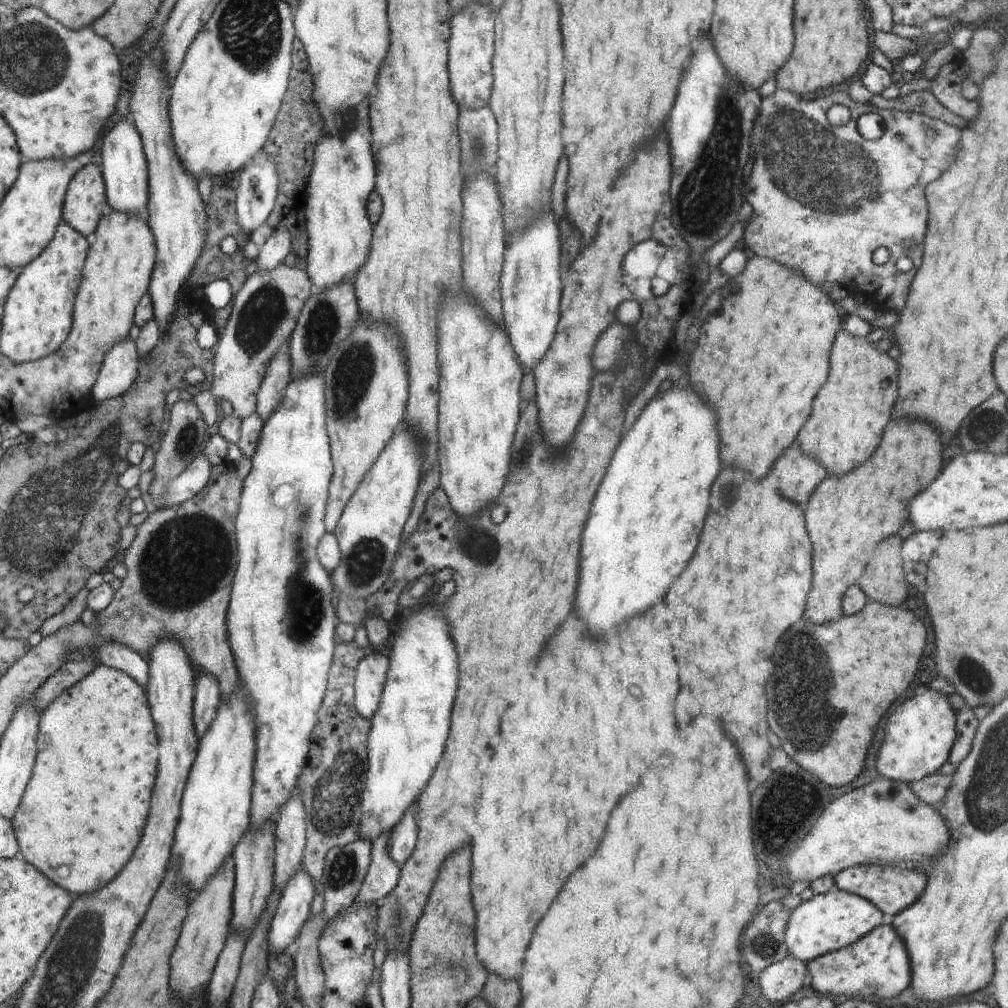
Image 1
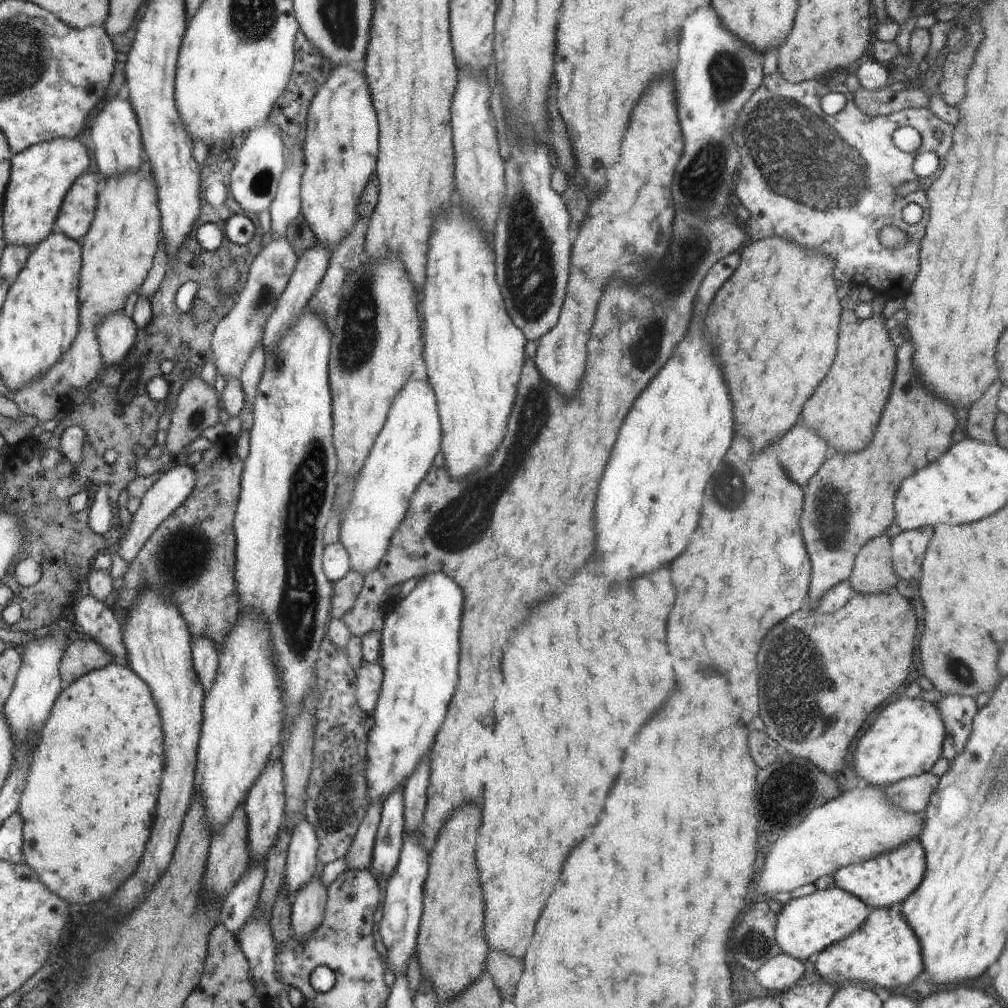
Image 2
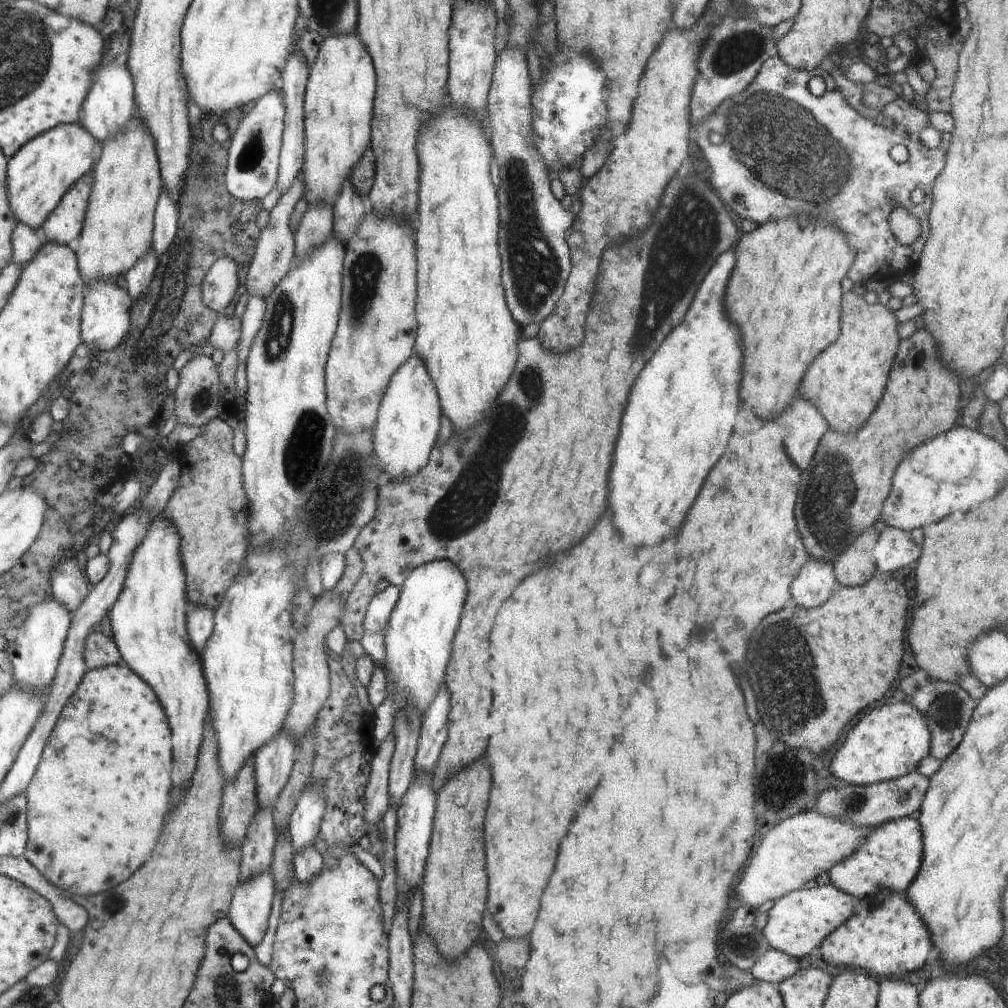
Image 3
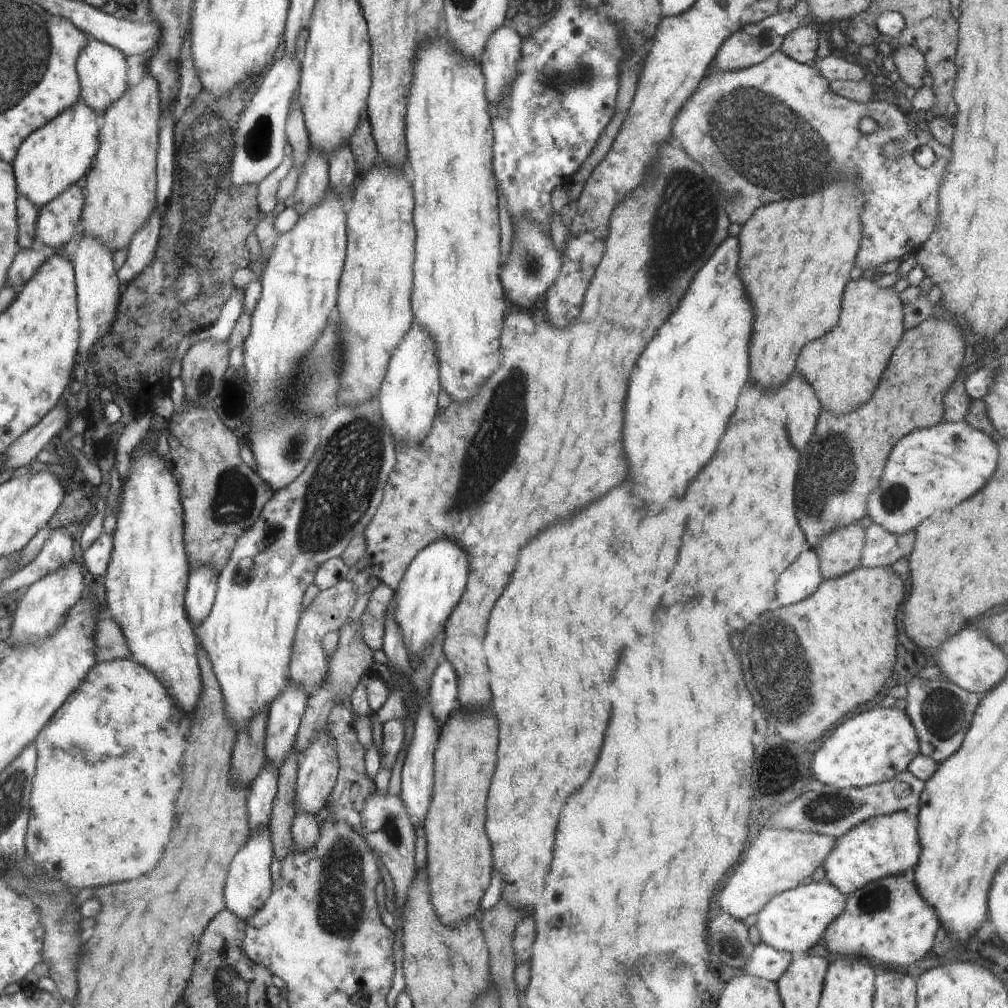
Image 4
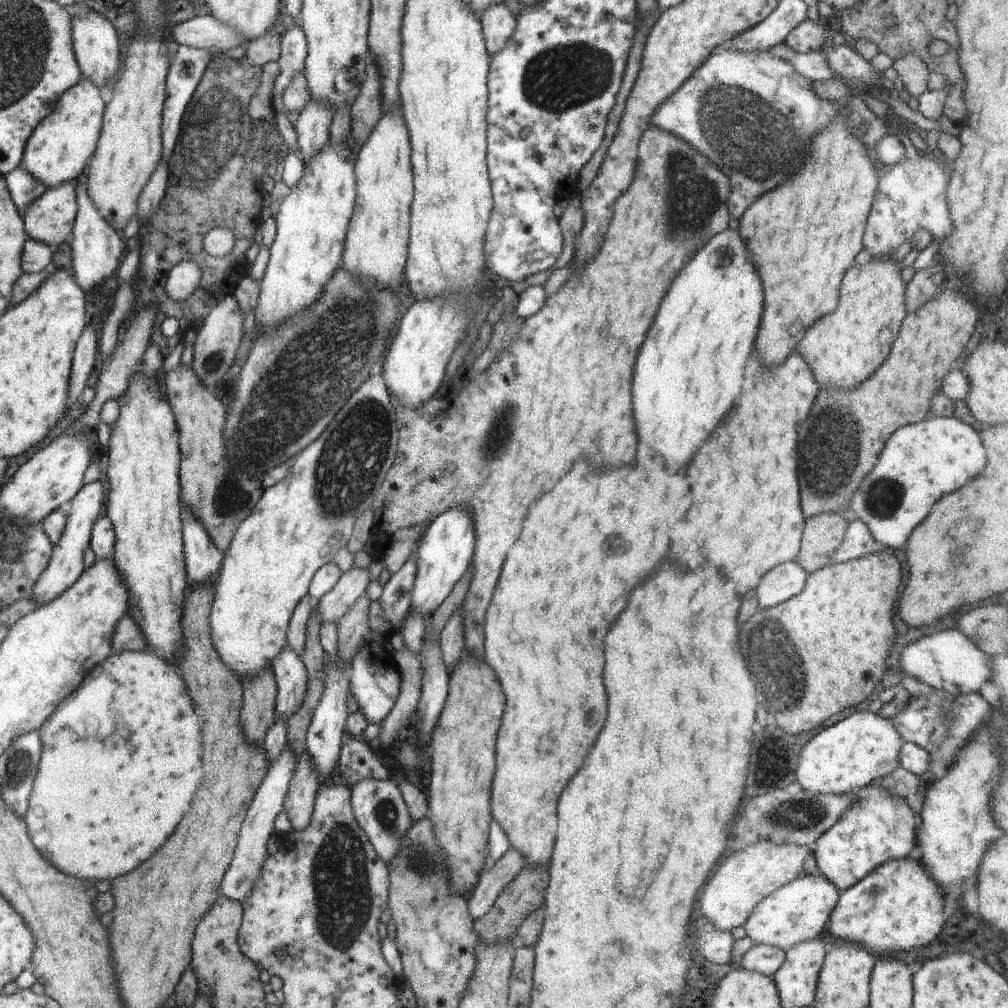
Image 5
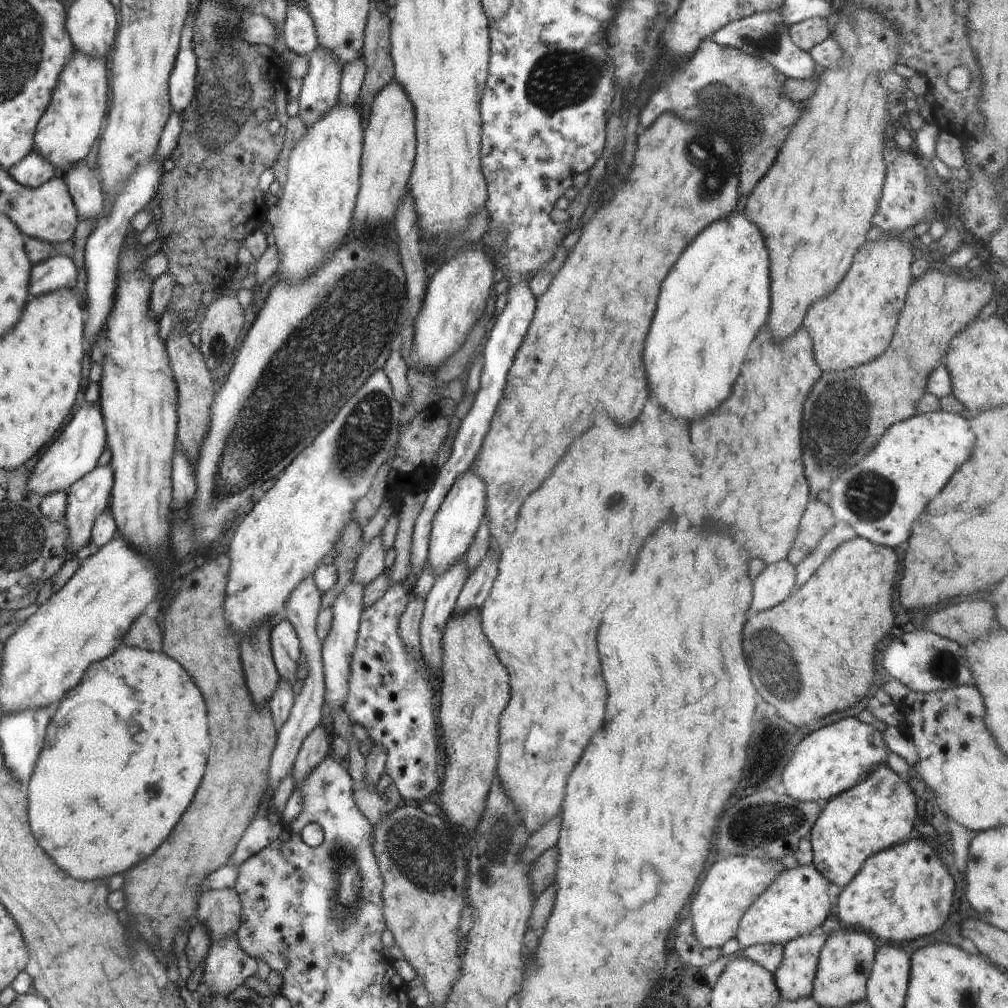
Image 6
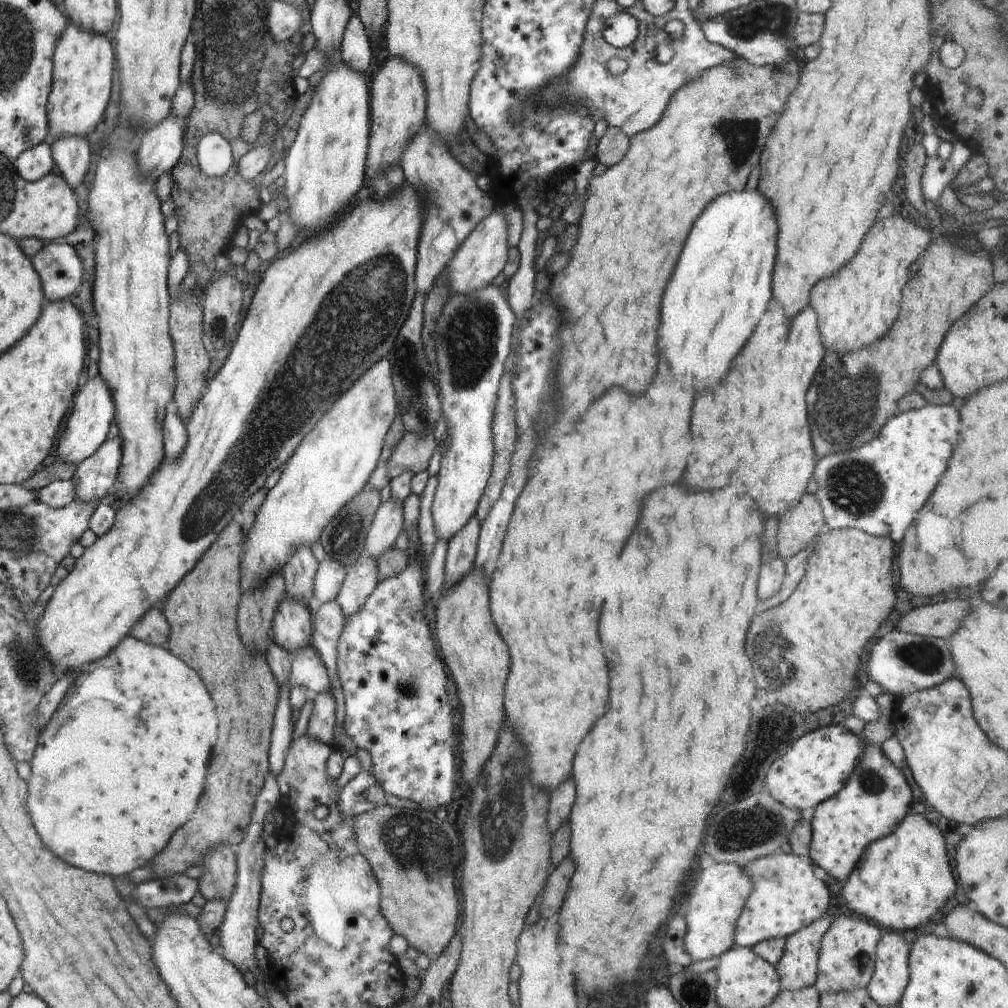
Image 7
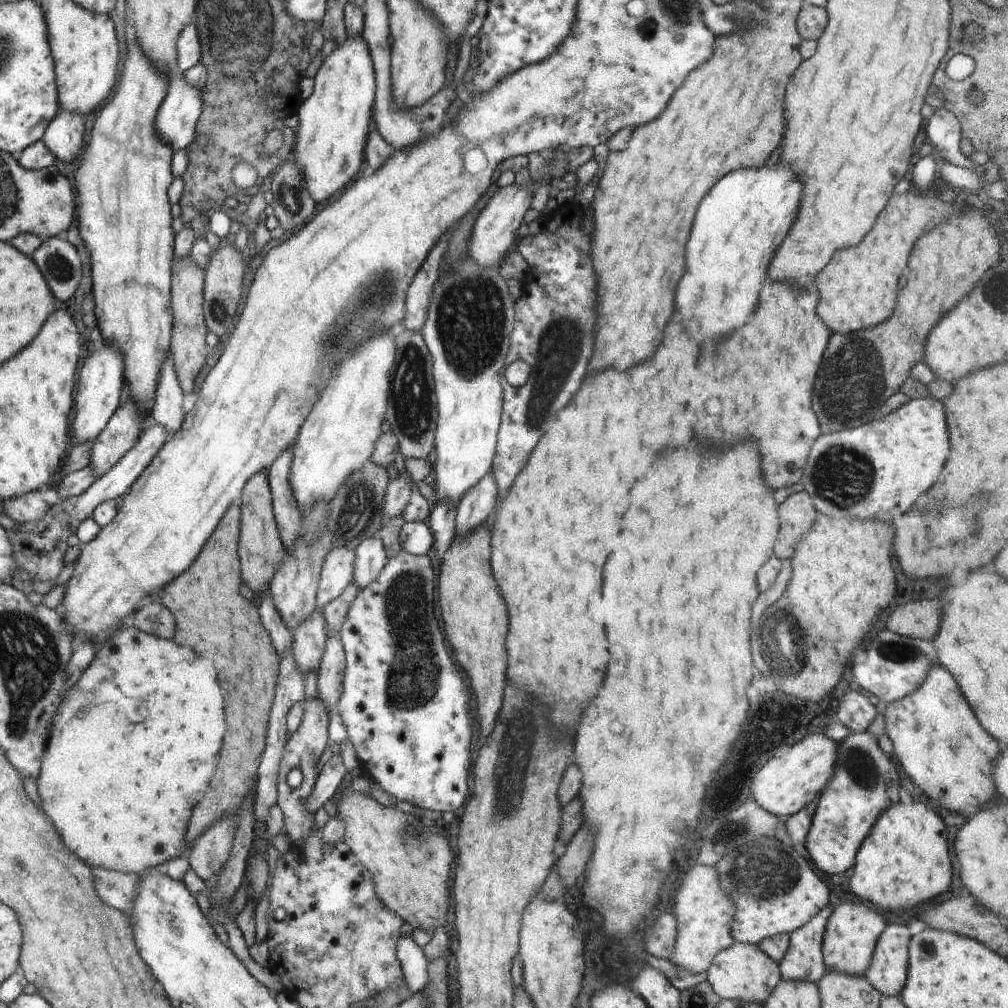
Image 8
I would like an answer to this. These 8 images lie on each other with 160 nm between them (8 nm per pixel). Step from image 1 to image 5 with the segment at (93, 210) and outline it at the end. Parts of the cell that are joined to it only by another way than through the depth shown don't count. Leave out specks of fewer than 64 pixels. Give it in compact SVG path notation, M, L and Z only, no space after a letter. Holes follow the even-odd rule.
M70 182L46 189L22 213L28 236L48 246L58 246L68 238L75 224L74 216L78 216L78 204Z

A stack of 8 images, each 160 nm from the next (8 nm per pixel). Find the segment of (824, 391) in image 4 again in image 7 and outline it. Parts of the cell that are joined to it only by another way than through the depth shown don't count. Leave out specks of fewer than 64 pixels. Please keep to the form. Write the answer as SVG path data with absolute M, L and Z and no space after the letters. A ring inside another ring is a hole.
M897 208L896 212L882 222L875 222L865 234L856 256L848 266L844 266L830 278L818 281L811 290L808 304L816 313L818 326L821 332L823 347L826 351L836 354L848 354L862 350L864 346L874 344L878 338L882 338L890 326L896 322L900 312L900 290L910 281L908 272L910 264L922 258L925 250L930 246L932 238L931 230L926 230L908 218L908 216Z

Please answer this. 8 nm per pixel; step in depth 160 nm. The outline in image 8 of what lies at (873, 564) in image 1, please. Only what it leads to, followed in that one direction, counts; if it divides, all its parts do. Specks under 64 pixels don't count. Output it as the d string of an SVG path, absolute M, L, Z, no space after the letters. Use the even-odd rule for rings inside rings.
M806 491L788 496L778 512L782 526L776 538L774 554L778 558L792 558L792 548L812 528L818 512Z

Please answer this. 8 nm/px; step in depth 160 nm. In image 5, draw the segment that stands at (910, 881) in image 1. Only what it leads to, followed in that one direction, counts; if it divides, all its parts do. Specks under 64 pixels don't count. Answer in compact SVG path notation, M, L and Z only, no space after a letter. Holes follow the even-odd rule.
M881 784L864 787L854 795L859 796L857 801L845 811L844 816L834 826L831 826L824 834L820 835L812 850L819 871L840 892L860 882L867 874L876 870L886 861L908 857L910 850L918 844L916 818L906 800L889 795L881 787Z

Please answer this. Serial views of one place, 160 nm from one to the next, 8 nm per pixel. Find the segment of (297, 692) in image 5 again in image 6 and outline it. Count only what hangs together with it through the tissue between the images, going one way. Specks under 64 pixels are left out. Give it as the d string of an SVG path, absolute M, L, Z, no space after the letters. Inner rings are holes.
M287 620L278 621L271 630L271 653L279 678L297 687L296 669L302 655L301 642Z

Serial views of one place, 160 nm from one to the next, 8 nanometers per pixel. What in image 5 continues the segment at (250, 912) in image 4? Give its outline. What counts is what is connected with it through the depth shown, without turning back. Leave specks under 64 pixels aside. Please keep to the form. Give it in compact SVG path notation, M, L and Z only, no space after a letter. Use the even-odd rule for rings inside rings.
M287 744L279 757L269 766L267 776L264 778L263 784L259 786L259 790L247 810L246 820L244 820L242 828L239 830L238 846L235 849L234 858L222 880L222 896L242 904L245 898L250 896L250 893L254 890L256 882L259 881L264 861L267 859L268 852L272 849L272 842L276 833L274 820L283 811L283 804L295 766L295 757Z

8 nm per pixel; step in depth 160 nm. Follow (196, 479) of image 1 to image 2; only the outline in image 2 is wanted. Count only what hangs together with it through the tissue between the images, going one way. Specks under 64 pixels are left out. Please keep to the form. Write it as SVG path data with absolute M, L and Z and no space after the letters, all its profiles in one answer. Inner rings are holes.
M172 464L160 474L160 478L145 492L138 510L132 514L130 525L125 528L124 542L120 542L120 547L116 550L124 562L130 564L136 559L146 540L192 494L194 486L196 486L196 472L193 466Z

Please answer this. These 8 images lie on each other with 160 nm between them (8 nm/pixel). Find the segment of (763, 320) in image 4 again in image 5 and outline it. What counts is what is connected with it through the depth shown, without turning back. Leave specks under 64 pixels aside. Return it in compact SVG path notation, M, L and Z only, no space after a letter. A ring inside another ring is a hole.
M842 110L822 134L814 137L812 156L800 170L798 178L794 176L780 188L760 195L744 211L739 220L739 235L764 286L764 312L756 338L756 352L764 358L762 362L766 366L782 364L794 352L812 322L836 310L842 276L854 264L858 252L864 249L863 234L877 196L877 184L878 177L874 164L868 158L867 148L851 133L847 115Z

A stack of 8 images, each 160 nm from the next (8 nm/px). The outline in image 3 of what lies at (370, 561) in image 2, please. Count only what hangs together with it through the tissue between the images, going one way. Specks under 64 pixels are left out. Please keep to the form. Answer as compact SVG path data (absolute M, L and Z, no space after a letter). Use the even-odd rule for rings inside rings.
M414 354L392 375L379 406L377 424L372 430L373 449L383 474L388 478L386 482L404 481L418 474L428 464L433 446L437 443L442 415L436 387L423 360Z

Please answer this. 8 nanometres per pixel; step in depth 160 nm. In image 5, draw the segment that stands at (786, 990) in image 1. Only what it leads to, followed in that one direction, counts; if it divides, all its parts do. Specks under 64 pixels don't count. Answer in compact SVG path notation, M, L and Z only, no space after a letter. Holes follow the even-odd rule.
M754 943L741 956L739 963L743 969L772 977L782 966L784 959L785 952L781 948L774 945L765 945L764 943Z

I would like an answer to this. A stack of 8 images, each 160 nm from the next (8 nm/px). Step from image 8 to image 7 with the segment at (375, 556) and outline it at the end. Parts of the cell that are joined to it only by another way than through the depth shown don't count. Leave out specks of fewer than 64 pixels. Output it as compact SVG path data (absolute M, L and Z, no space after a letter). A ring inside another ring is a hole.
M363 550L355 564L346 568L344 582L335 598L346 621L361 609L378 583L376 559Z

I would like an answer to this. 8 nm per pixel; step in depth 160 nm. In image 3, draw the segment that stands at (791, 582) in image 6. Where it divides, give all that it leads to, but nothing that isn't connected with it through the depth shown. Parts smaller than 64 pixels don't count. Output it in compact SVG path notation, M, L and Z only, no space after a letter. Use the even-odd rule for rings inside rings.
M812 559L802 568L798 578L794 578L790 590L798 606L815 609L822 606L841 586L832 563Z

